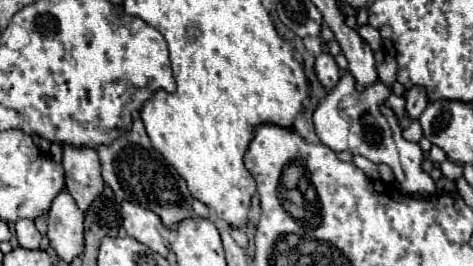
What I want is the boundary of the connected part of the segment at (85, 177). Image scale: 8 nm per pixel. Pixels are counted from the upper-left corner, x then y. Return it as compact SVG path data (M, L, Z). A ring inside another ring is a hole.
M65 143L63 167L65 167L65 189L73 195L77 205L85 211L103 191L101 165L99 165L97 151L91 147L71 147Z

